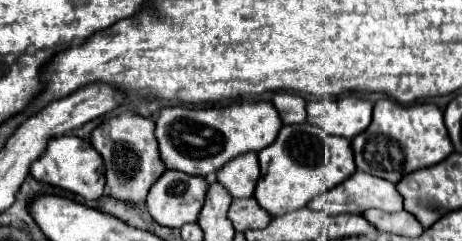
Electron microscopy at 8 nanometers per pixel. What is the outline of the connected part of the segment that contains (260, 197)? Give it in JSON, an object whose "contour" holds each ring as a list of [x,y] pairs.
{"contour":[[[313,123],[283,125],[275,143],[259,151],[259,165],[261,177],[253,197],[273,217],[305,207],[311,199],[345,181],[355,171],[351,141],[325,135],[325,131]]]}

